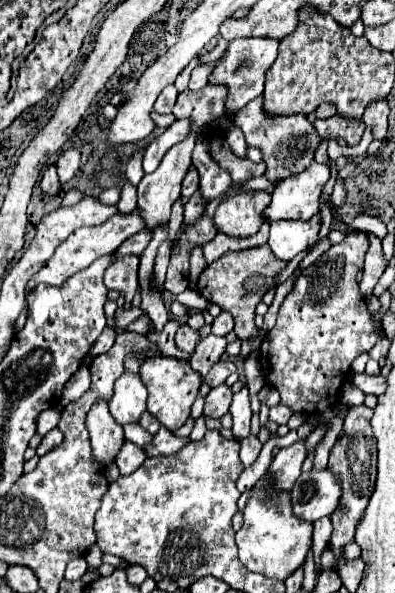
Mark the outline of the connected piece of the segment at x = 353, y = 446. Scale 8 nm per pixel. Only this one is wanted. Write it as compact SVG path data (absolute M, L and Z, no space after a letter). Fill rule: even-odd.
M365 404L363 406L351 406L349 414L345 416L345 424L343 424L343 436L337 440L337 444L331 450L329 456L329 468L331 472L335 472L335 478L339 480L341 488L343 488L343 496L341 502L345 502L345 514L339 514L341 506L331 514L331 522L333 522L333 534L329 540L329 548L337 558L335 570L339 570L339 566L343 566L347 560L343 556L343 548L345 544L353 542L355 538L355 524L363 518L363 512L367 508L367 500L371 498L371 492L375 490L375 478L377 478L377 448L375 448L375 438L371 434L371 420L373 410L369 410Z

